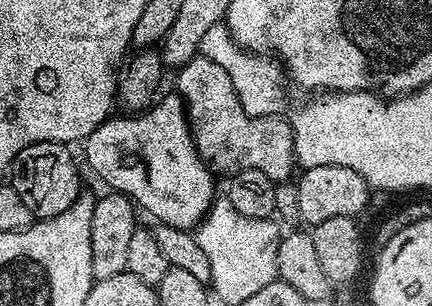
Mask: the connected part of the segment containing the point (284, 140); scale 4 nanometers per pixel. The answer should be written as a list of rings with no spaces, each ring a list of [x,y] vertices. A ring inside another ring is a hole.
[[[196,55],[194,58],[190,58],[190,62],[186,62],[175,73],[176,76],[176,88],[175,91],[184,99],[184,107],[188,113],[188,126],[192,129],[192,141],[196,147],[196,153],[198,153],[204,163],[212,169],[213,173],[220,174],[220,172],[228,172],[227,174],[235,174],[242,170],[262,170],[262,174],[266,174],[272,180],[277,182],[291,181],[294,176],[292,175],[292,168],[297,167],[296,163],[296,151],[294,150],[294,138],[292,137],[292,125],[286,119],[279,120],[275,114],[269,114],[266,116],[251,116],[246,114],[246,110],[242,110],[242,102],[238,102],[238,94],[234,90],[234,86],[230,82],[230,74],[226,74],[226,70],[222,70],[222,66],[218,66],[218,62],[210,62],[210,58],[205,56]]]

